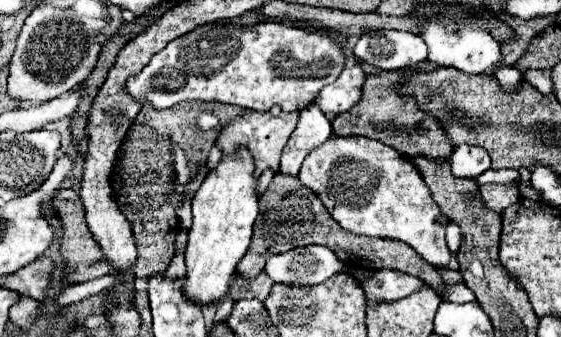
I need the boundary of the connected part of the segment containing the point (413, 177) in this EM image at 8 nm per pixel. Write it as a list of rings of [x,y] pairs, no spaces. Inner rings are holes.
[[[335,136],[307,154],[297,178],[319,196],[341,228],[353,234],[401,240],[429,264],[447,266],[451,258],[445,244],[447,218],[433,202],[417,168],[393,148],[361,136]]]

